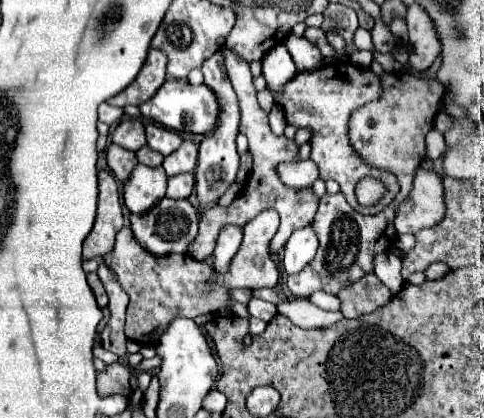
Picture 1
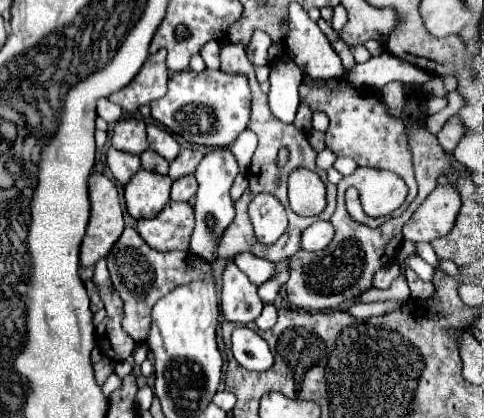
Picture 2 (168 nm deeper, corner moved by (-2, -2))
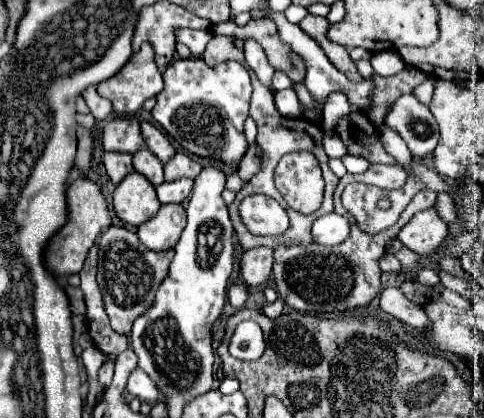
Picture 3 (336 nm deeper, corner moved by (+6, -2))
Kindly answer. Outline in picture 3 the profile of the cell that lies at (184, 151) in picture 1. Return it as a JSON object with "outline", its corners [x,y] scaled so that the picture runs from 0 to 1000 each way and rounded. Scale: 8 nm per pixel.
{"outline":[[[364,366],[351,385],[339,390],[339,423],[343,433],[360,433],[372,423],[405,423],[413,414],[417,395],[413,385],[405,385],[401,376],[384,371],[384,366]]]}

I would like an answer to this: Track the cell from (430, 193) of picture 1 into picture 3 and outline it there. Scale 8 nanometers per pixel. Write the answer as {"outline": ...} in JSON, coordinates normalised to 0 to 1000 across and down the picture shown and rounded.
{"outline":[[[901,495],[860,510],[822,557],[822,572],[868,615],[909,596],[913,577],[926,567],[926,533],[905,514]]]}

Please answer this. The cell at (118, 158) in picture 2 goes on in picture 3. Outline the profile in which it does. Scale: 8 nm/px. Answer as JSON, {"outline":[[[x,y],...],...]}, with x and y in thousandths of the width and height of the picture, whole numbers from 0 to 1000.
{"outline":[[[215,366],[215,400],[236,443],[244,443],[264,414],[277,409],[269,366]]]}

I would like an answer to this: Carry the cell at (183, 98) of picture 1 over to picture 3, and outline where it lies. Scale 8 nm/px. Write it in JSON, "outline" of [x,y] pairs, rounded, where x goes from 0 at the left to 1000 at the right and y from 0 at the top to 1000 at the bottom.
{"outline":[[[364,141],[339,170],[339,213],[322,227],[314,280],[384,361],[463,390],[492,390],[508,366],[500,304],[517,261],[517,222],[517,179],[488,146],[434,160],[417,141]]]}

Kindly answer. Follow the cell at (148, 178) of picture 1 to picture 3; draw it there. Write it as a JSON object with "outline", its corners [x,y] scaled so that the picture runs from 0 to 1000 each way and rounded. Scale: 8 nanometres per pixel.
{"outline":[[[269,414],[236,452],[236,505],[269,538],[289,538],[322,514],[331,481],[322,471],[318,443],[289,414]]]}

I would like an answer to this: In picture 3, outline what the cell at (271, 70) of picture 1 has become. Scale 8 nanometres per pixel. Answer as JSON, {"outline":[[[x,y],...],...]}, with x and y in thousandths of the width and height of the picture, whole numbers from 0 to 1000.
{"outline":[[[587,213],[587,218],[570,218],[566,222],[566,242],[570,242],[570,261],[579,275],[587,280],[620,280],[620,242],[612,232],[607,213]]]}

